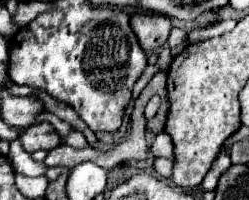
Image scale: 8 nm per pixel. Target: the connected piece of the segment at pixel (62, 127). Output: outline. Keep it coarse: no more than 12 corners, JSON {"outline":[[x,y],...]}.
{"outline":[[44,111],[36,123],[50,122],[60,136],[68,135],[74,128],[53,113]]}

